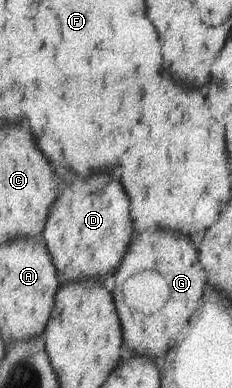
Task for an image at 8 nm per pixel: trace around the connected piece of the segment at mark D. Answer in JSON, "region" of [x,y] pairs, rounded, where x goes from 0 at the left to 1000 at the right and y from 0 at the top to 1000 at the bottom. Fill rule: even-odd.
{"region":[[[414,443],[388,459],[302,454],[302,485],[233,526],[216,577],[198,577],[190,598],[233,680],[250,680],[250,722],[267,735],[345,727],[353,716],[457,716],[526,675],[569,608],[560,510],[509,464],[448,443]]]}

